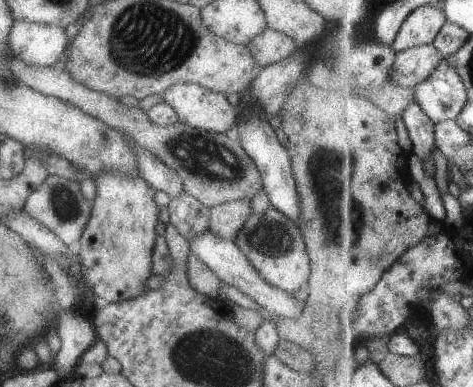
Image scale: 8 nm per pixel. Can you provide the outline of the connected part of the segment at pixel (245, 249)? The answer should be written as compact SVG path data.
M269 208L262 214L251 212L250 217L246 218L244 226L236 232L234 244L242 252L242 256L246 258L252 270L268 286L274 286L278 290L292 294L302 284L307 283L310 266L303 238L299 229L276 210Z

